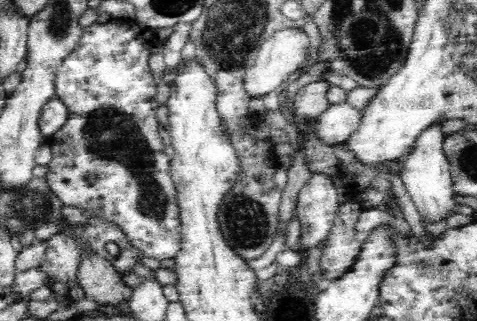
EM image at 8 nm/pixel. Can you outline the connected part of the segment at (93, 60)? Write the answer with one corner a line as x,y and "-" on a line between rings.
112,18
105,23
92,23
90,27
84,29
82,38
78,46
64,58
64,61
57,67
54,87
55,96
60,97
62,103
68,108
68,121
62,125
56,133
47,138
49,146
52,148
52,159
47,163
48,172
45,175
48,187
54,195
57,195
63,205
71,205
81,208
83,211
90,211
97,219
108,220
108,223
116,224
120,231
124,233
126,239
130,241
134,249
140,249
143,256
158,261
176,258
176,253
180,252
180,206
176,203
176,186
172,183
170,176
171,156
164,153
164,143
158,134
158,129
162,126
156,118
156,109
160,107
158,101
154,99
158,89
152,77
152,72
148,67
150,49
158,42
155,36
149,34
142,28
136,20
119,20

